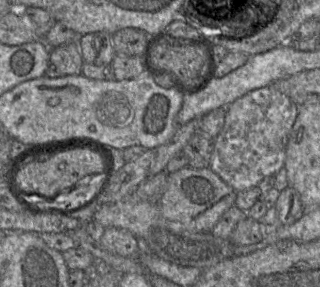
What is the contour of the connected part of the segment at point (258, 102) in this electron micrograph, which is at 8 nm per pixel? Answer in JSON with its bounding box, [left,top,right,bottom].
[209,85,298,192]

